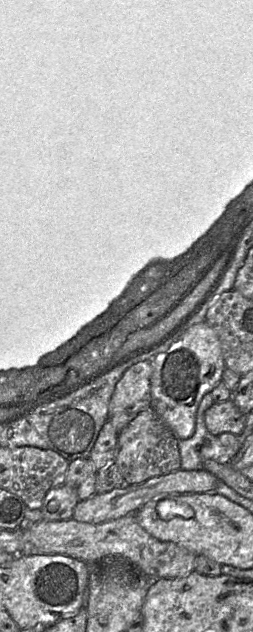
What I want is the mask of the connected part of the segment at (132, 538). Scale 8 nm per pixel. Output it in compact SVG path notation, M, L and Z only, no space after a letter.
M135 513L99 524L79 522L73 518L61 521L25 523L23 541L45 554L62 554L86 563L98 563L104 558L120 556L127 559L144 577L156 580L178 578L195 569L196 555L173 542L160 541L146 532L137 522Z

